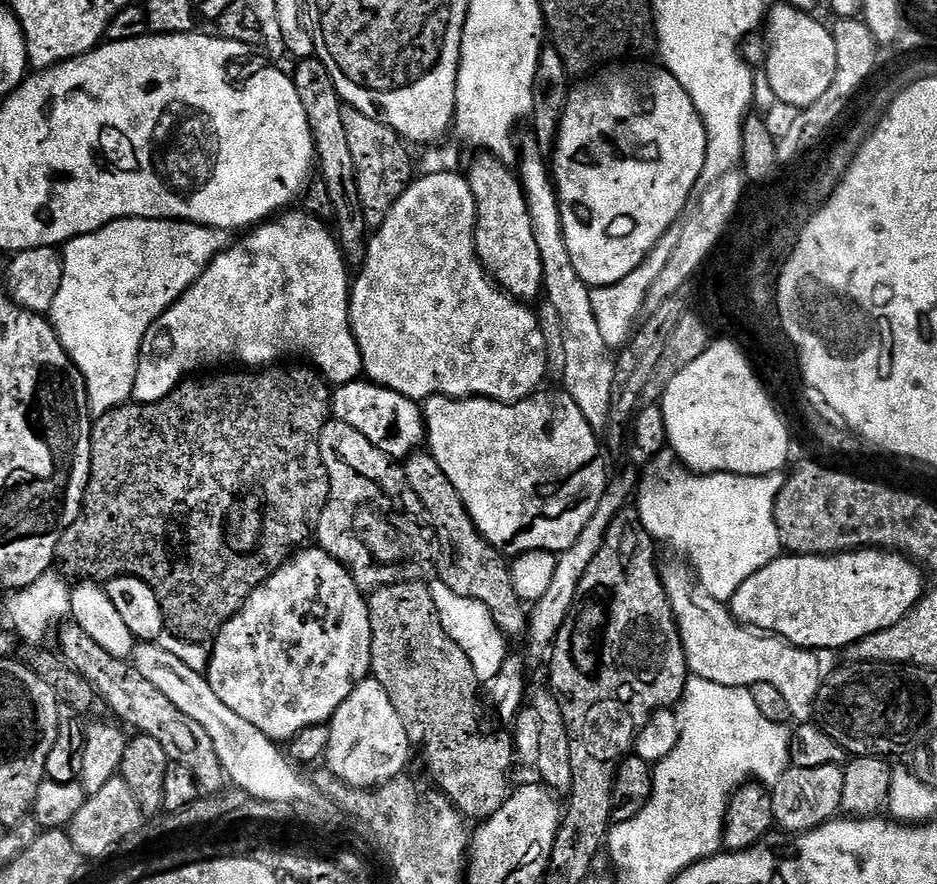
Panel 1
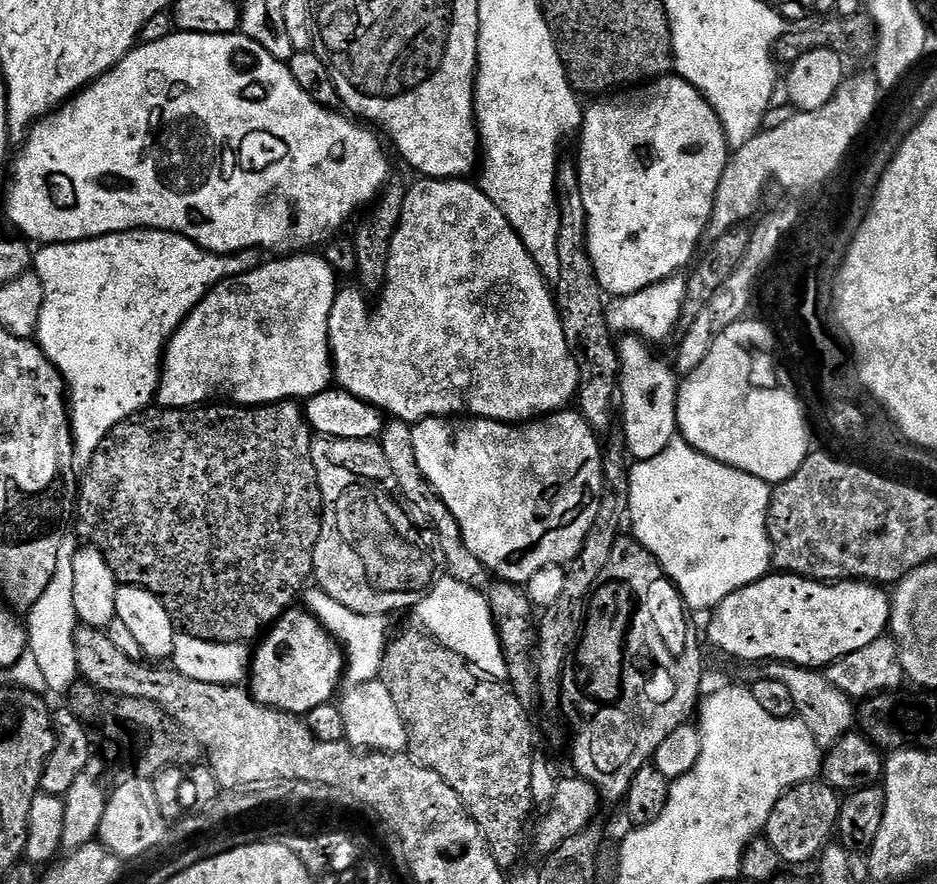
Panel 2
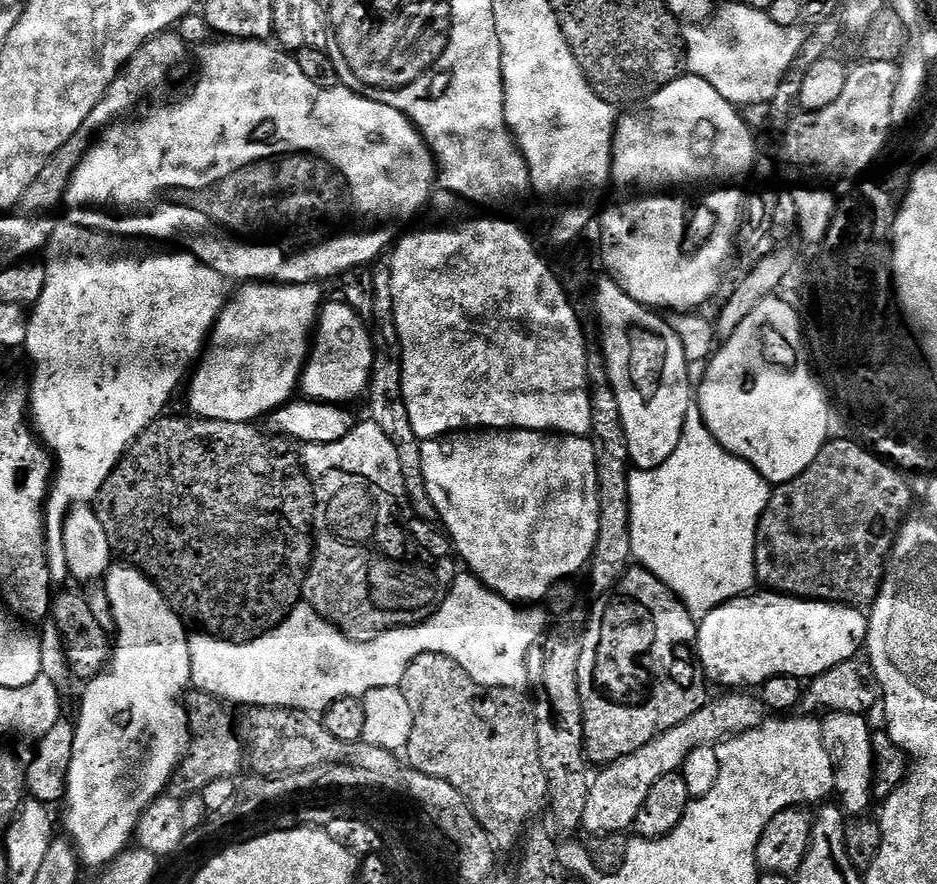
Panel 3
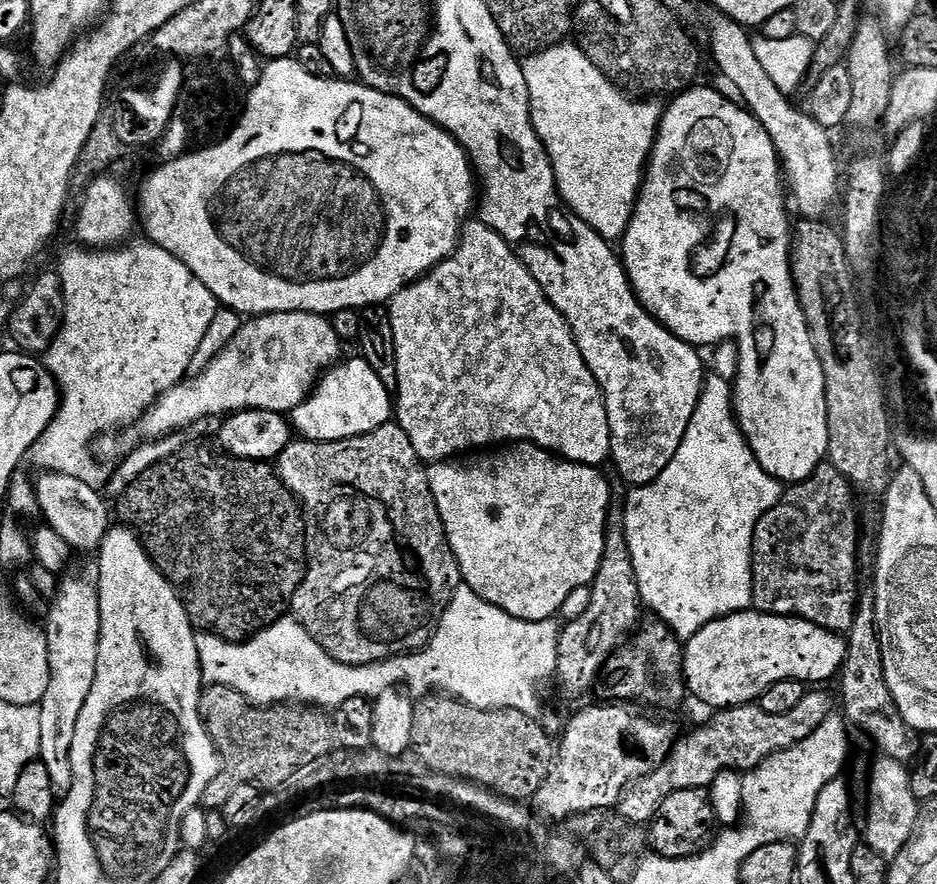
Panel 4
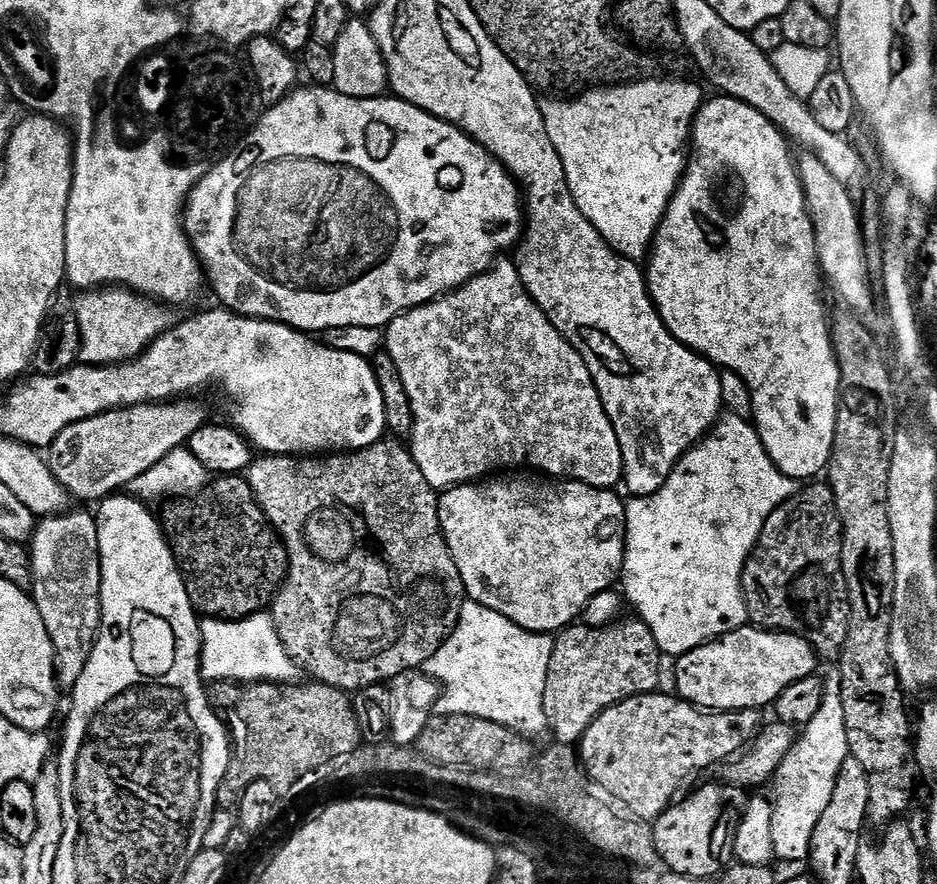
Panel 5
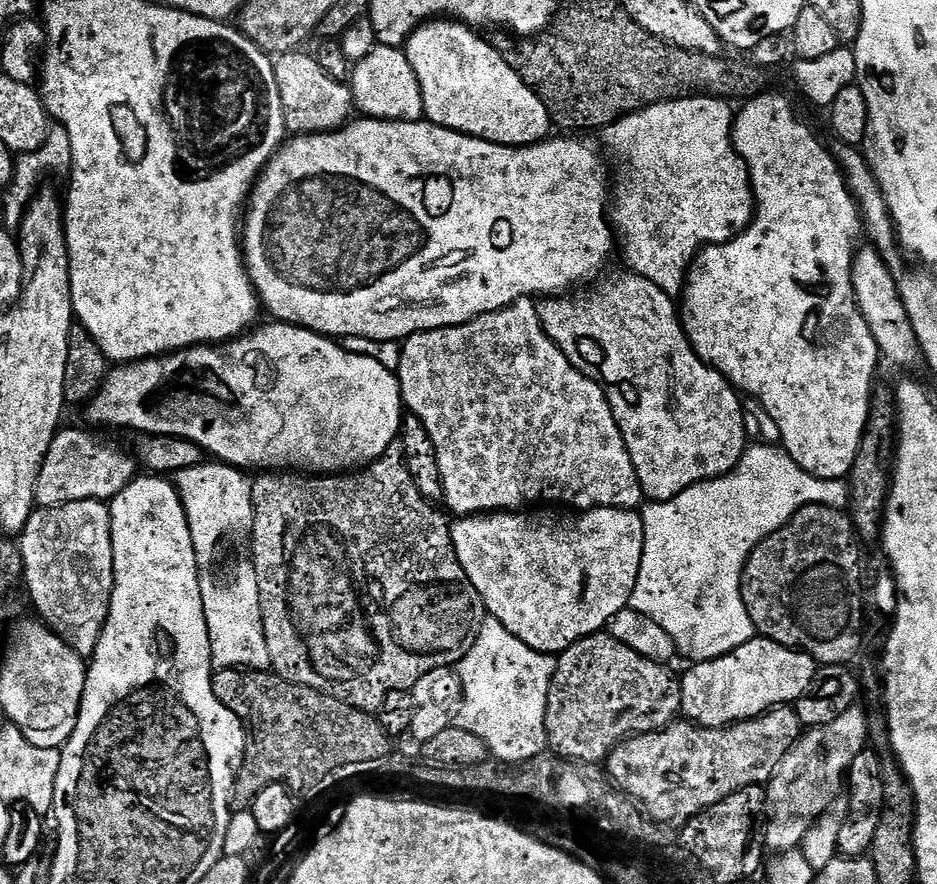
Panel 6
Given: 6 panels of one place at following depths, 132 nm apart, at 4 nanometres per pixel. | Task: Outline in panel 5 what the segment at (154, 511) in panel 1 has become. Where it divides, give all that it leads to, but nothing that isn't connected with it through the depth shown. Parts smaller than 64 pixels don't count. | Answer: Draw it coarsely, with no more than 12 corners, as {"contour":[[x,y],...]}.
{"contour":[[240,474],[168,502],[201,617],[263,613],[288,554]]}

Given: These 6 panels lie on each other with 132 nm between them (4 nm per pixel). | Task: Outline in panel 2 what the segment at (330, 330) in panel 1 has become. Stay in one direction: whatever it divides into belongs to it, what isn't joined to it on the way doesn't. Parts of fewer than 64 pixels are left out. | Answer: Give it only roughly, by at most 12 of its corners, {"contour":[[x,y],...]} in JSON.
{"contour":[[284,254],[215,284],[155,403],[307,401],[333,383],[336,272]]}

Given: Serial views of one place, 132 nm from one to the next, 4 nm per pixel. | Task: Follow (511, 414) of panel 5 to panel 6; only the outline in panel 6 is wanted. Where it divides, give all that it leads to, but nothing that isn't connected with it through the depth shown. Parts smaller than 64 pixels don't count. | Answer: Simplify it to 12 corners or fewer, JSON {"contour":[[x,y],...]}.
{"contour":[[535,311],[403,341],[452,514],[641,507]]}

